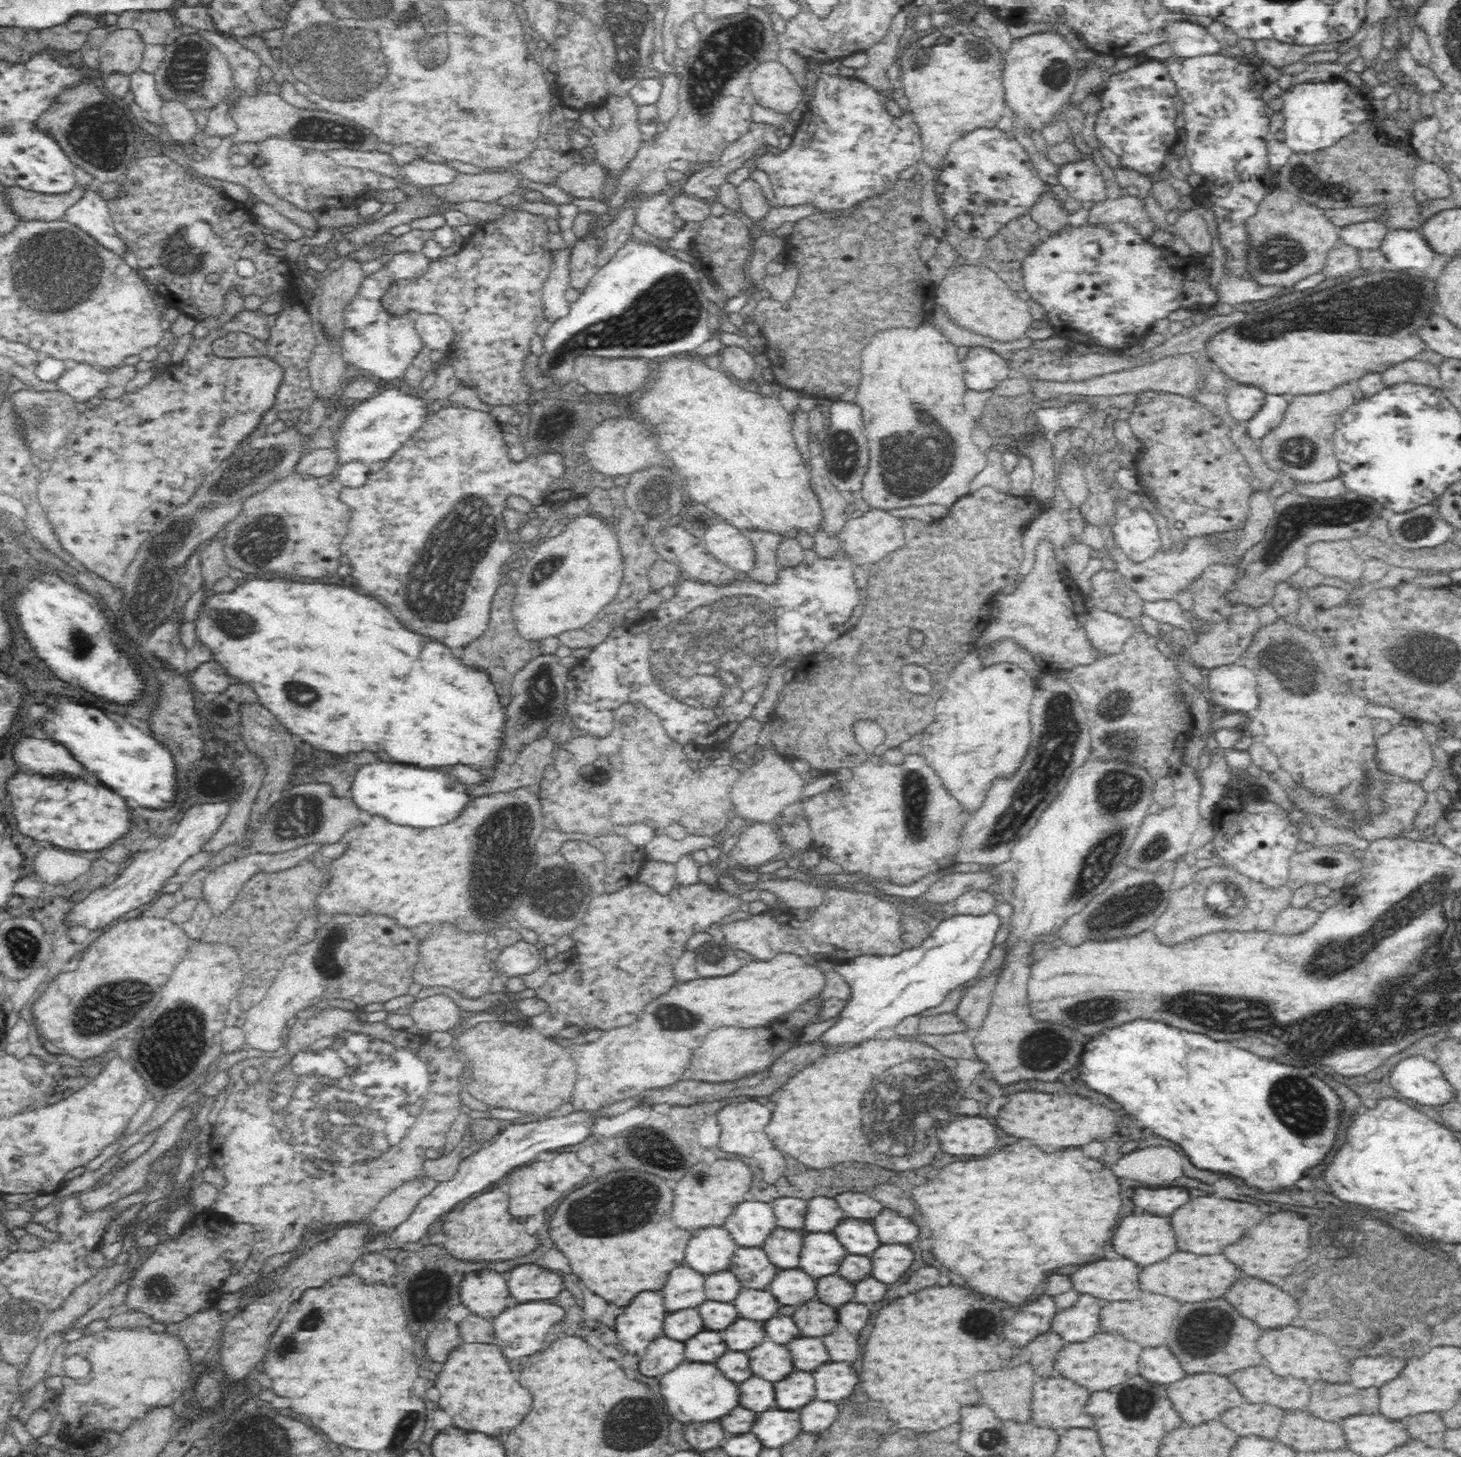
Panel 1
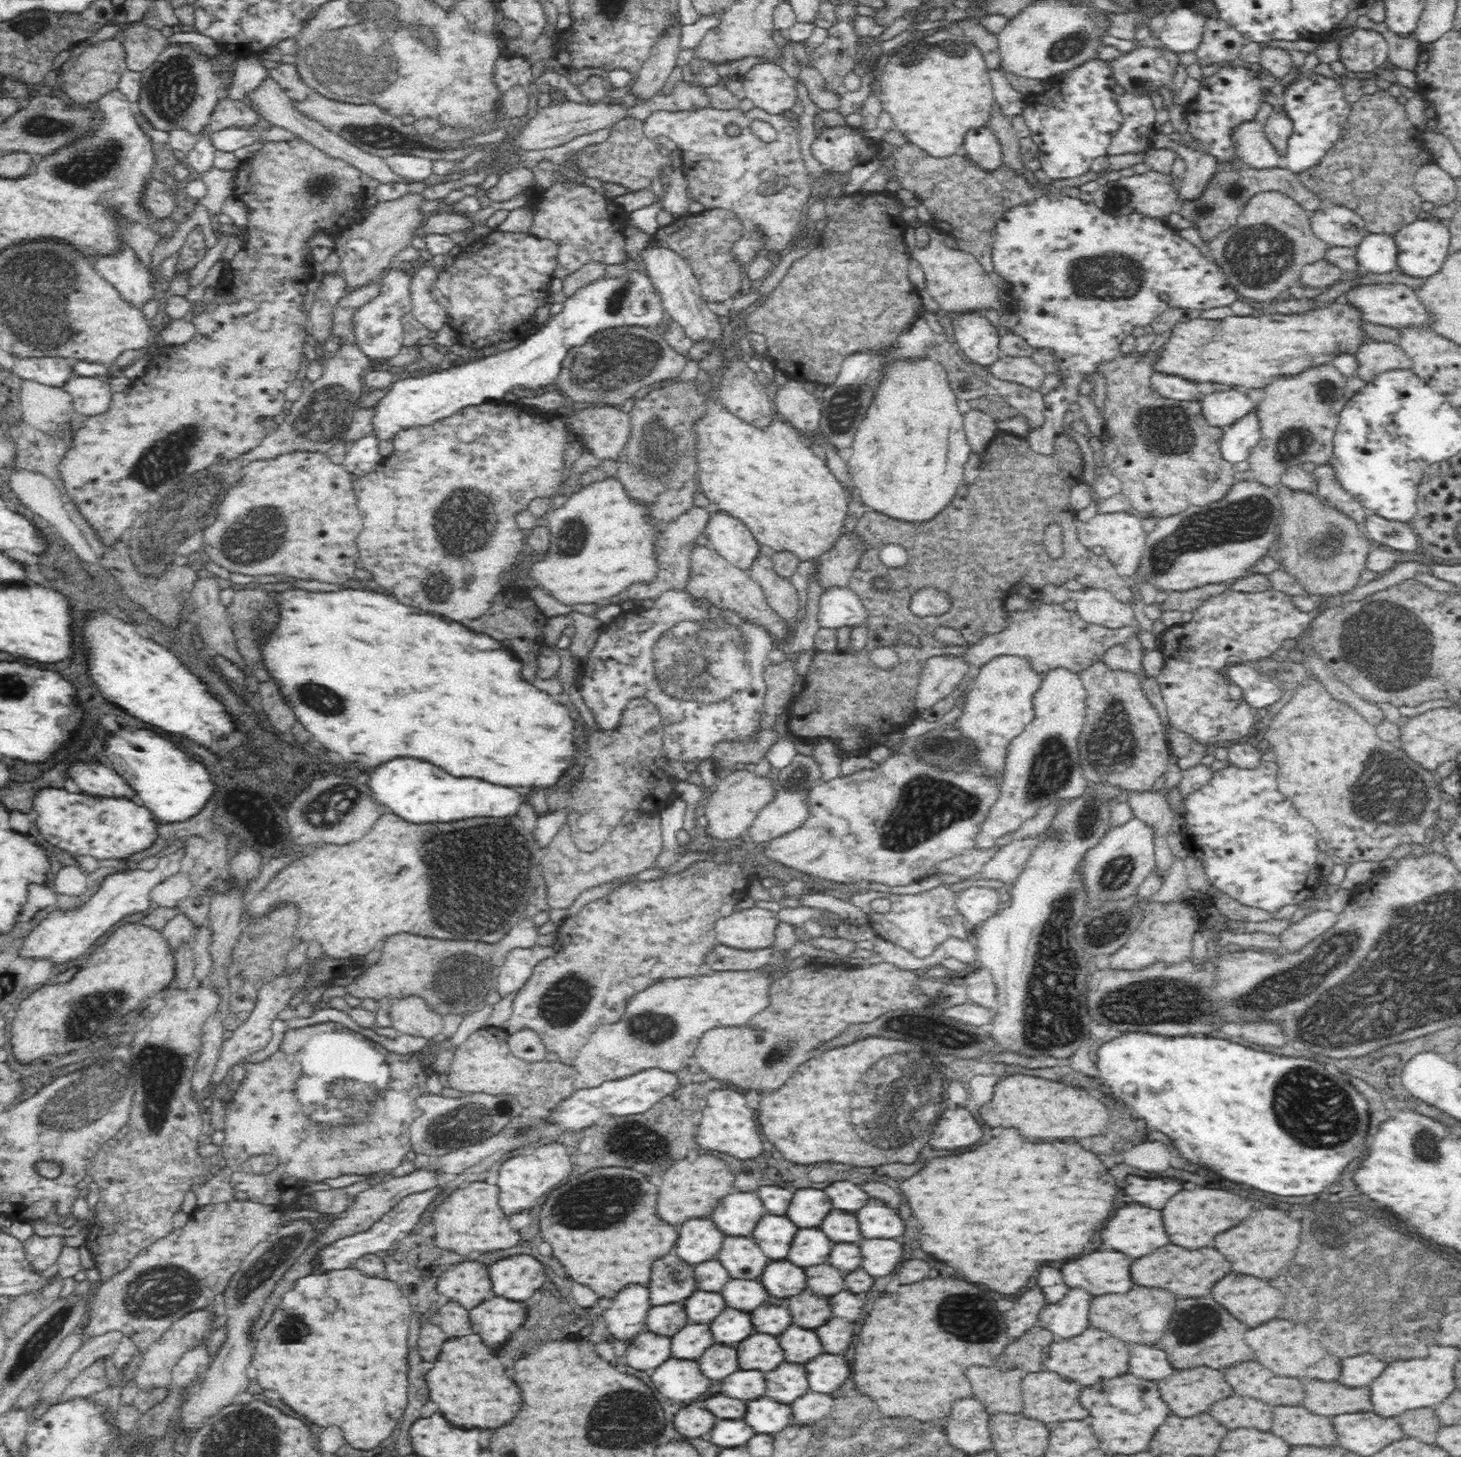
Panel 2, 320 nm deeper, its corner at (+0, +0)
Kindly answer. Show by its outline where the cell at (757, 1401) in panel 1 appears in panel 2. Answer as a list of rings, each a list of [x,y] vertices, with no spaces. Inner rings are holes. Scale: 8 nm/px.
[[[740,1370],[724,1380],[722,1394],[738,1400],[756,1400],[764,1396],[764,1374],[754,1370]]]

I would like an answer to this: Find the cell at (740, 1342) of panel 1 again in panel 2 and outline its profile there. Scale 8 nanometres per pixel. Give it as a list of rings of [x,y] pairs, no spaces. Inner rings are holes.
[[[726,1308],[726,1312],[721,1312],[717,1318],[718,1320],[714,1319],[714,1324],[710,1324],[716,1342],[738,1344],[754,1334],[752,1318],[746,1312]]]

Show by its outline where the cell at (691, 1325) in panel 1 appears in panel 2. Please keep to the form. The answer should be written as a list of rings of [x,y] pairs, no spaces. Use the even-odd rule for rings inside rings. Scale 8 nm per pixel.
[[[683,1304],[653,1306],[646,1316],[646,1326],[650,1332],[669,1338],[689,1323],[690,1320]]]

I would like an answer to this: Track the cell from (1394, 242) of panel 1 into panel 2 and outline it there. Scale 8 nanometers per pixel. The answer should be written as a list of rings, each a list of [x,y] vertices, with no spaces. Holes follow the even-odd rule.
[[[1370,233],[1355,249],[1359,266],[1367,272],[1398,272],[1398,249],[1392,235]]]

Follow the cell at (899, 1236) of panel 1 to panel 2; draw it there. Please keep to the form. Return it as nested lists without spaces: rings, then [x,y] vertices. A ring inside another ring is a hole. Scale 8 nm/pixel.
[[[871,1198],[855,1215],[866,1239],[896,1239],[896,1236],[904,1234],[904,1220],[898,1216],[896,1210],[888,1208],[881,1200]]]

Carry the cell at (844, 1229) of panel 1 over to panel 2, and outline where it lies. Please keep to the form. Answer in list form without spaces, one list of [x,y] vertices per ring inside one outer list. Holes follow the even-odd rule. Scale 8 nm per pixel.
[[[833,1208],[830,1214],[822,1220],[819,1228],[830,1237],[830,1240],[834,1244],[842,1244],[842,1242],[857,1244],[864,1239],[864,1235],[860,1231],[860,1223],[855,1213],[839,1211],[836,1208]]]

